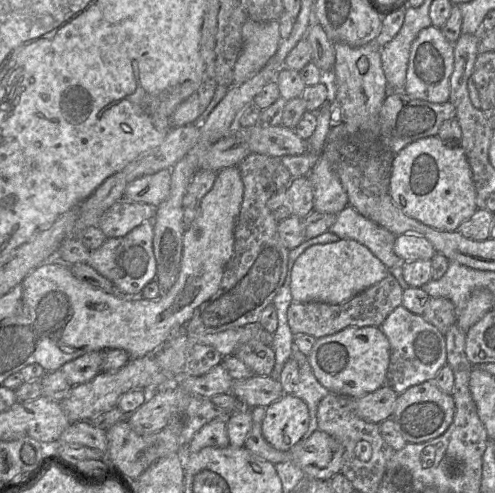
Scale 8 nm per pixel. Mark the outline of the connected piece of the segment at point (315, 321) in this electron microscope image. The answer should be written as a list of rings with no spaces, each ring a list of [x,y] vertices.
[[[392,274],[342,304],[295,302],[288,308],[287,318],[294,336],[308,334],[318,339],[348,327],[380,327],[387,316],[402,303],[403,290]]]

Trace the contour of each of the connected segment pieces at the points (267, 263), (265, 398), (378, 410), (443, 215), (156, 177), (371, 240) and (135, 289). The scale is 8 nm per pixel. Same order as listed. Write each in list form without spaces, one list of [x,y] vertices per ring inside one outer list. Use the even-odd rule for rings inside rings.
[[[251,153],[237,165],[244,185],[243,201],[234,227],[234,251],[218,291],[201,304],[187,323],[189,337],[223,332],[258,323],[260,315],[281,290],[287,274],[290,250],[278,233],[279,222],[267,206],[272,197],[269,183],[281,158]]]
[[[253,375],[250,378],[234,380],[231,393],[244,408],[268,407],[285,393],[278,380],[271,376]]]
[[[387,385],[355,400],[355,413],[362,419],[379,424],[392,418],[396,406],[397,394]]]
[[[437,135],[416,140],[395,155],[388,193],[405,215],[444,232],[457,231],[478,209],[472,171],[463,148],[449,148]]]
[[[163,169],[129,183],[124,191],[124,200],[158,207],[169,195],[171,169]]]
[[[350,205],[337,214],[328,231],[340,239],[353,239],[364,245],[388,270],[402,262],[394,253],[396,235],[365,218]]]
[[[145,221],[123,237],[107,238],[98,249],[90,251],[86,264],[110,280],[117,288],[118,294],[138,297],[143,288],[156,279],[153,237],[153,221]]]

